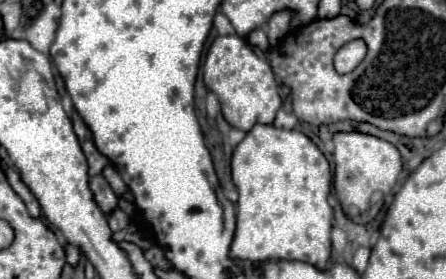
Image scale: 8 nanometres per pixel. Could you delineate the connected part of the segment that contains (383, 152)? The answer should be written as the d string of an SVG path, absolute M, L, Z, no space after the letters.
M336 133L334 135L334 189L336 197L344 209L344 213L354 221L354 223L370 223L378 209L380 203L372 205L372 199L376 193L388 195L392 187L396 185L396 179L402 171L402 157L400 151L374 135L368 133Z

